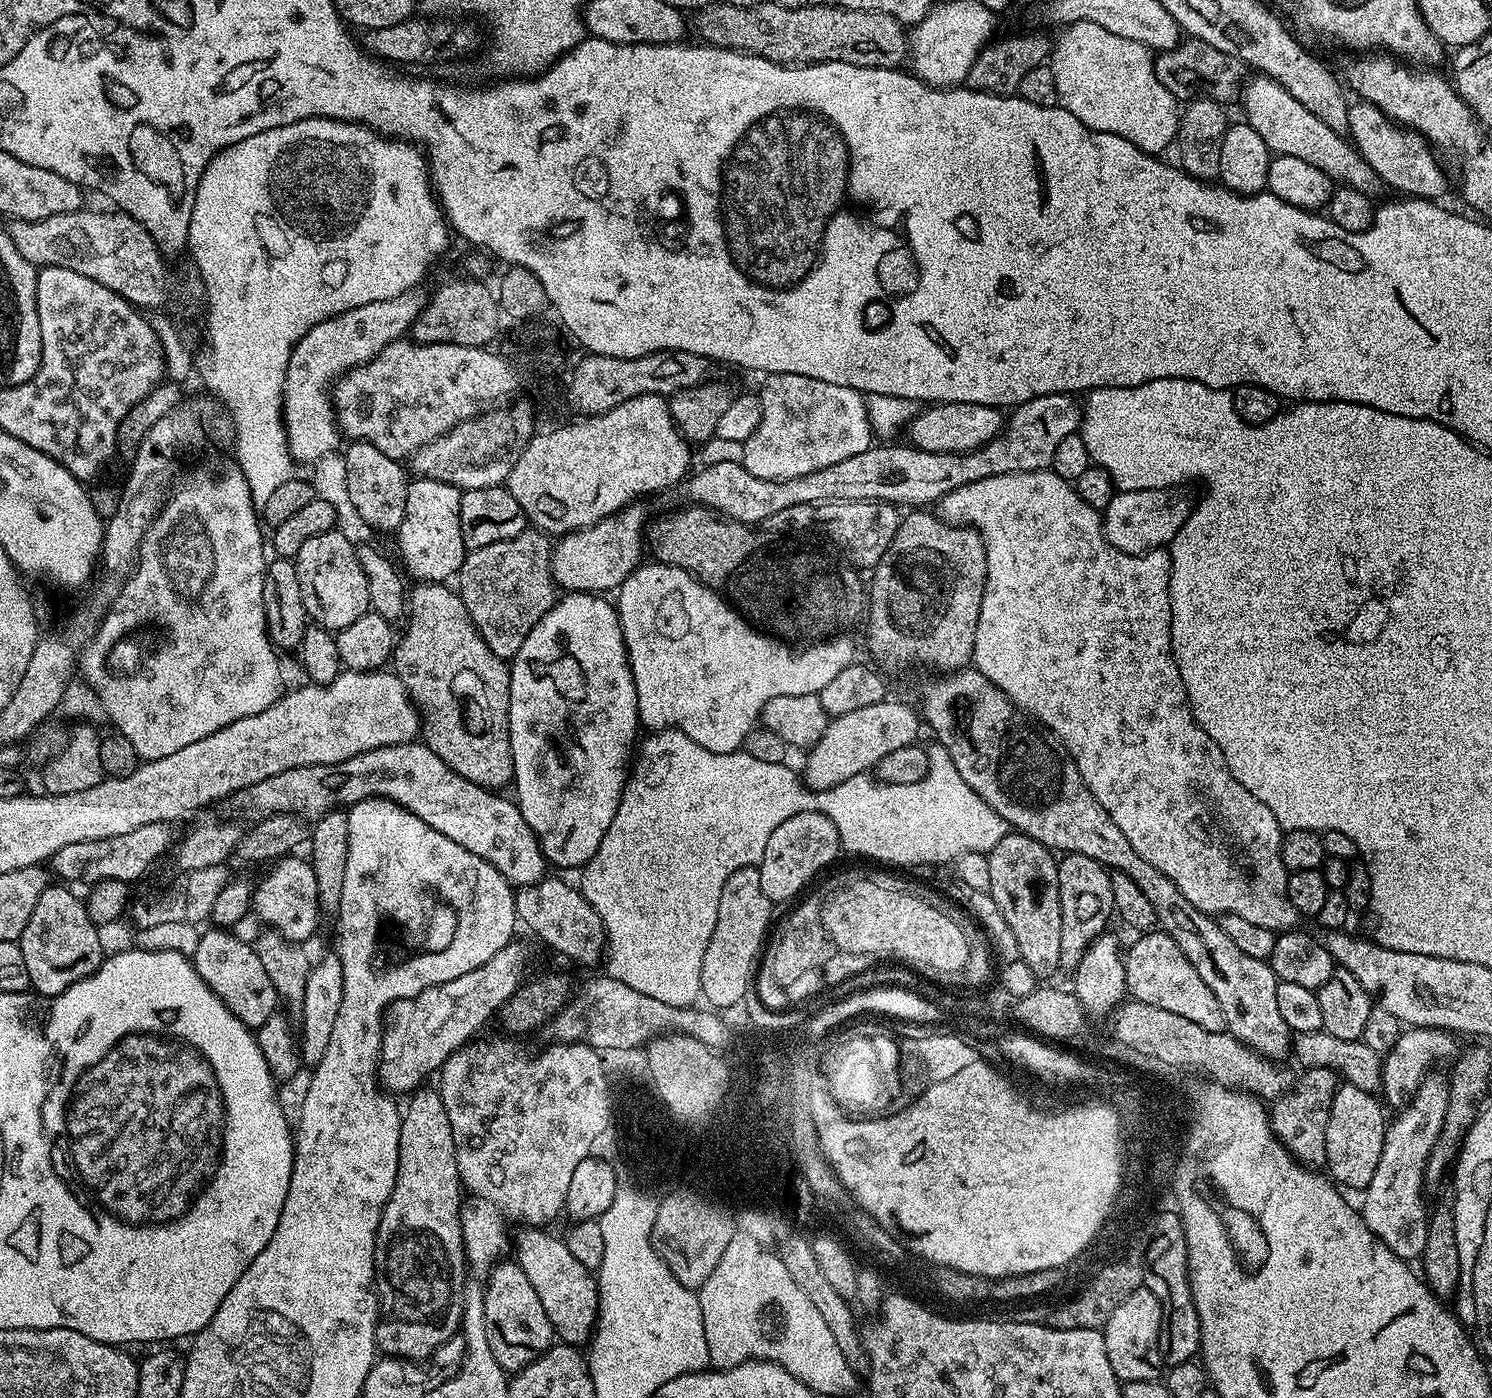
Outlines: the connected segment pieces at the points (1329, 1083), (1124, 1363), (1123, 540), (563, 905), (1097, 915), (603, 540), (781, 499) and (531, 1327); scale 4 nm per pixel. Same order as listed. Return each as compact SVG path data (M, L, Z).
M1331 1067L1305 1068L1292 1087L1270 1108L1272 1133L1280 1139L1284 1149L1301 1164L1320 1170L1327 1165L1326 1122L1330 1122L1330 1106L1338 1087L1338 1076Z
M1136 1289L1110 1314L1102 1329L1106 1342L1106 1358L1110 1358L1110 1366L1114 1374L1122 1382L1146 1382L1147 1380L1160 1380L1162 1376L1162 1361L1158 1350L1158 1334L1162 1326L1162 1306L1158 1298L1150 1291Z
M1147 488L1146 490L1134 490L1133 492L1117 491L1115 495L1113 495L1112 501L1108 503L1104 509L1102 509L1104 536L1110 542L1110 546L1114 546L1120 552L1125 552L1127 556L1141 556L1147 552L1153 552L1155 548L1164 548L1165 546L1171 545L1172 540L1178 534L1178 530L1186 522L1186 518L1188 517L1188 513L1190 511L1190 503L1188 504L1187 498L1184 496L1175 496L1176 494L1177 493L1170 488Z
M546 876L536 884L523 885L515 893L517 921L558 953L582 965L592 966L604 956L604 923L579 889L558 878Z
M1070 852L1059 857L1058 902L1062 906L1062 948L1060 950L1060 968L1074 970L1086 954L1090 942L1101 936L1109 927L1108 919L1114 916L1114 890L1110 887L1112 872L1104 865L1086 858L1086 854Z
M633 502L613 516L594 522L594 526L568 532L555 541L552 549L552 577L557 589L565 593L608 594L640 567L646 556L646 519L640 502Z
M1045 392L1038 398L1015 405L1000 433L972 452L927 452L903 443L900 445L900 442L884 442L862 450L862 454L854 454L854 458L846 458L846 462L834 462L834 466L789 480L754 478L741 462L718 462L718 466L703 466L700 472L693 471L687 477L688 500L729 520L753 526L763 525L763 520L787 508L803 509L834 500L879 500L882 504L897 506L932 506L950 494L950 490L970 486L970 482L982 482L982 478L1045 471L1062 438L1077 435L1082 408L1072 400L1075 399L1063 392Z
M515 1262L497 1264L488 1273L483 1290L486 1342L490 1342L490 1354L498 1358L498 1366L505 1373L521 1372L526 1365L552 1347L554 1329L550 1318L546 1318L546 1310L542 1310L542 1302L534 1286L530 1286L530 1278L526 1278L520 1265Z

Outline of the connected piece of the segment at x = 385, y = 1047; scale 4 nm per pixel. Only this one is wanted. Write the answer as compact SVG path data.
M519 942L507 944L490 962L478 966L478 970L470 970L470 974L462 974L462 978L454 978L454 982L442 982L438 986L430 986L422 990L412 1000L399 1000L398 1003L387 1009L382 1021L382 1042L380 1043L380 1062L378 1065L378 1080L389 1093L411 1093L421 1087L428 1075L439 1073L440 1068L469 1040L477 1035L476 1032L488 1019L499 1013L503 1004L513 996L517 988L525 979L524 967L528 964L528 948Z

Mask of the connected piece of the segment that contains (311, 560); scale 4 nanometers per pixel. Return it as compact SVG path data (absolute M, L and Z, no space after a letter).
M331 530L302 542L302 550L298 550L294 558L309 621L333 634L357 622L370 608L366 570L362 570L362 562L358 562L357 545L338 531Z

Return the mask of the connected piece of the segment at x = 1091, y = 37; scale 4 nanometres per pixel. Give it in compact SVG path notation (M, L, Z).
M1077 21L1076 24L1069 24L1063 29L1064 32L1060 37L1055 37L1050 53L1050 67L1054 74L1054 86L1058 86L1058 104L1059 107L1065 108L1070 114L1074 114L1074 118L1078 118L1078 122L1082 122L1090 130L1098 130L1106 134L1118 134L1118 138L1126 138L1130 142L1134 142L1136 146L1144 152L1153 154L1164 154L1168 147L1173 147L1176 132L1180 129L1180 112L1178 104L1176 108L1176 96L1170 90L1166 90L1166 86L1162 86L1162 82L1158 82L1156 77L1156 65L1154 63L1153 53L1146 46L1142 46L1138 42L1130 42L1130 38L1118 38L1118 34L1110 34L1110 30L1102 30L1102 26L1094 26L1094 22Z

